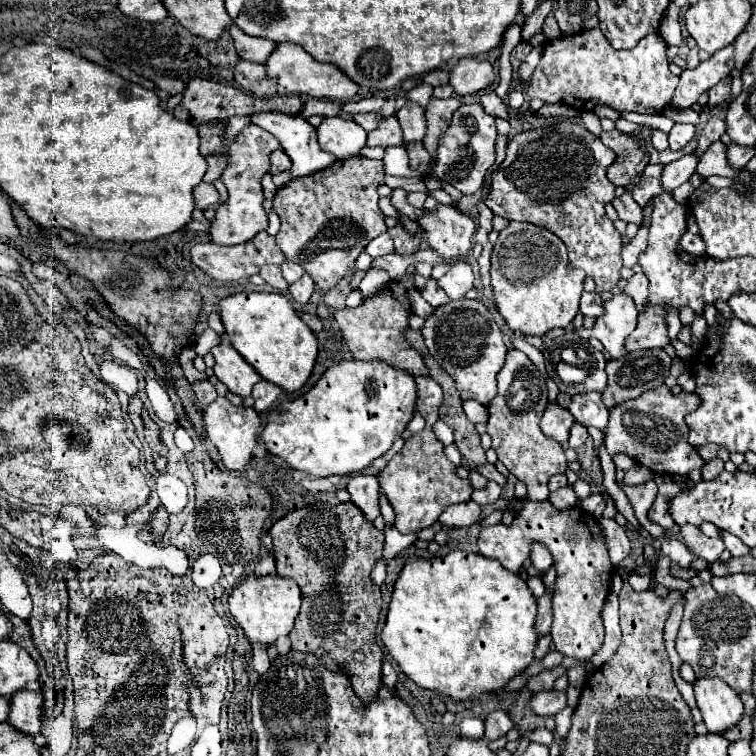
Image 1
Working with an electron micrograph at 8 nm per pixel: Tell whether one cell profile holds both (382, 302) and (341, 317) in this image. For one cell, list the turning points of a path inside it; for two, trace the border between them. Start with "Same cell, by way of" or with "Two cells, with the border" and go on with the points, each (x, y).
Same cell, by way of (364, 322)

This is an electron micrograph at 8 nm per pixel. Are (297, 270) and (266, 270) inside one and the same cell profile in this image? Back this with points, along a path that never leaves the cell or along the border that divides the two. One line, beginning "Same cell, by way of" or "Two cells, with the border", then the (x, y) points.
Two cells, with the border (280, 266), (283, 274), (283, 279), (285, 279), (285, 281), (287, 281), (287, 283), (289, 283), (290, 286)

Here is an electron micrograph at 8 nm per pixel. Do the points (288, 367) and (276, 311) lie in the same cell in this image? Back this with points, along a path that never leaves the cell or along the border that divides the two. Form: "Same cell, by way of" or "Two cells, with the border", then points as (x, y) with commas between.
Same cell, by way of (272, 346)

